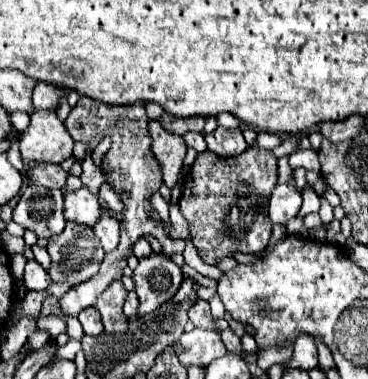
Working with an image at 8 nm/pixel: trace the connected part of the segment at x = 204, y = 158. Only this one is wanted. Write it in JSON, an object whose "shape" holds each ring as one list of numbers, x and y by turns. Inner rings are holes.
{"shape":[[251,146,245,150,245,154,239,154,237,158,217,158,217,154,209,150,197,154,193,168,185,176,179,208,191,226,193,244,205,264,215,264,217,260,231,256,233,252,259,254,267,248,273,230,273,222,267,214,267,208,275,184,277,184,277,158,269,150]]}

